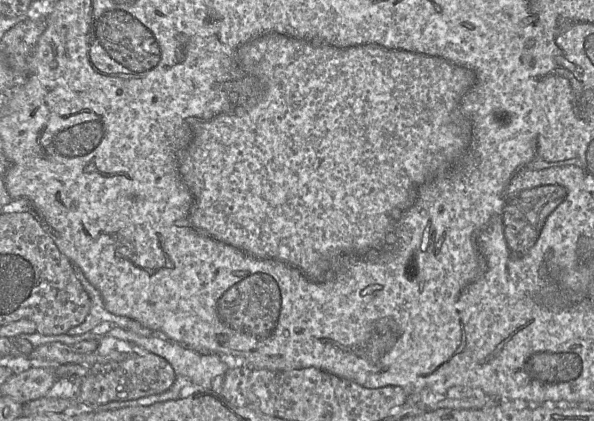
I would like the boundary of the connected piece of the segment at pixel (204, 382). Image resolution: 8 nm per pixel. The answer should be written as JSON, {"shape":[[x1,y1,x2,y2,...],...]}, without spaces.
{"shape":[[114,327,105,335,99,335,99,337,95,337,93,339,99,342,104,336,112,336,138,346,139,348,137,348,137,352,149,352,164,358,172,365,176,375,182,375,183,377,188,378,194,386,197,386,202,390,212,390,214,380,217,377,224,376,230,369,224,362,224,357,221,357,218,354,199,353,188,348,187,346,171,341,161,335,152,335,146,337,121,327]]}

